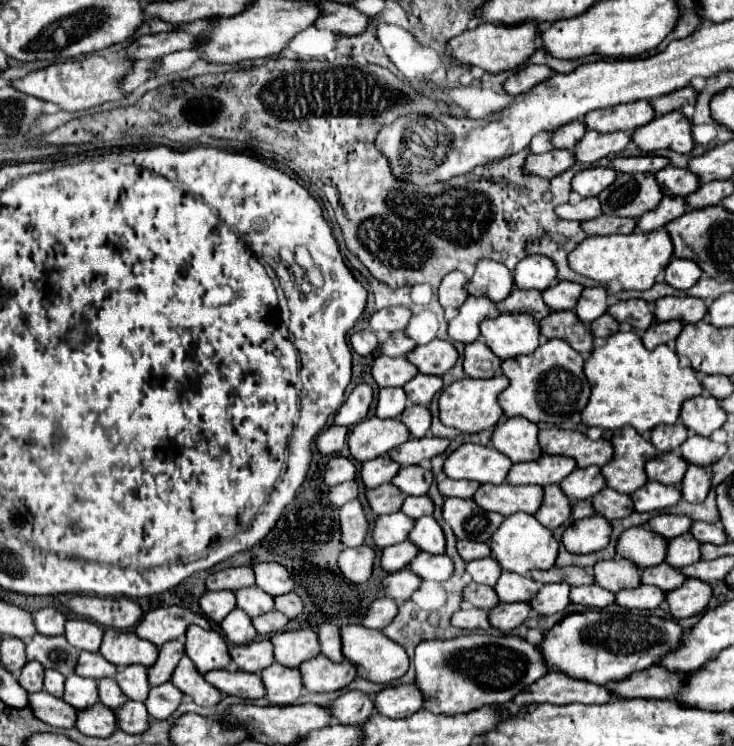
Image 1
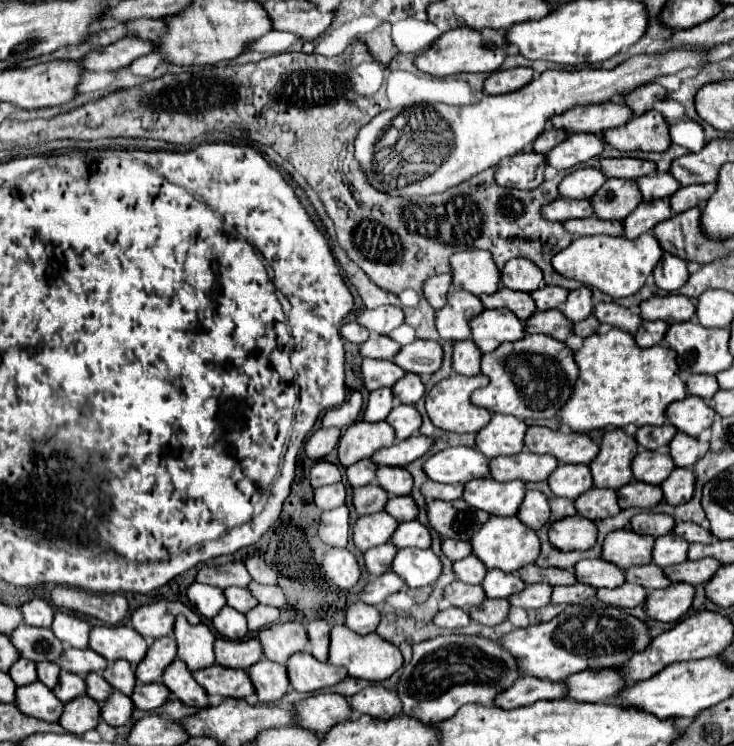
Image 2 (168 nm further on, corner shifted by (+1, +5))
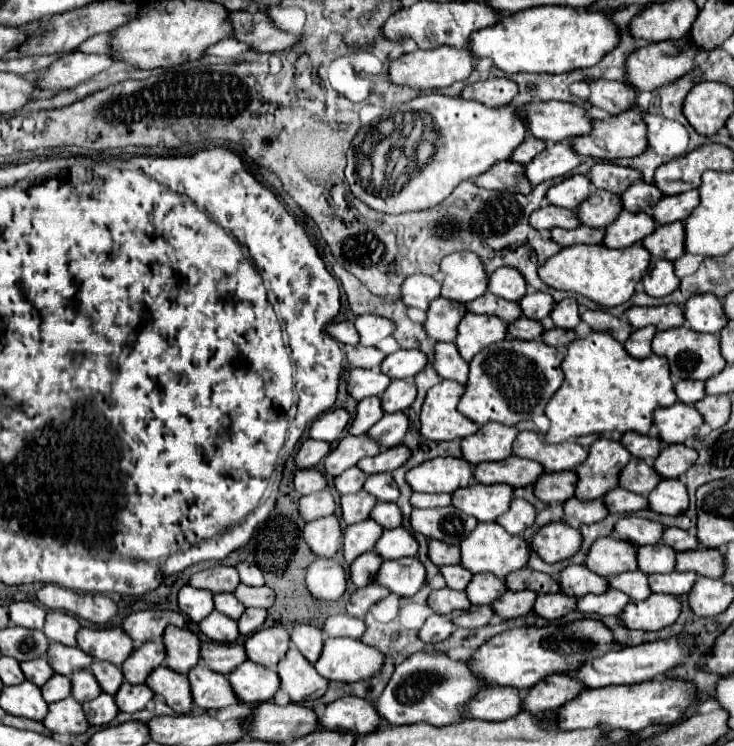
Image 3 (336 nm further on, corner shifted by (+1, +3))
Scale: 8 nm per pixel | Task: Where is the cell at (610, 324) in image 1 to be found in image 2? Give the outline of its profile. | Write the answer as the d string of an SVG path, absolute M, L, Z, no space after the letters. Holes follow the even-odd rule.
M588 316L586 320L574 324L574 334L586 338L586 336L592 336L592 334L598 330L598 326L600 326L600 322L598 322L594 316Z

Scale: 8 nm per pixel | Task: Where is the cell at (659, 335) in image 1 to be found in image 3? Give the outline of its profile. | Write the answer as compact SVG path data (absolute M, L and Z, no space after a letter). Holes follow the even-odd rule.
M644 326L644 328L638 328L630 334L630 338L624 342L624 348L630 356L634 358L646 358L652 354L652 338L656 334L656 328L654 326Z

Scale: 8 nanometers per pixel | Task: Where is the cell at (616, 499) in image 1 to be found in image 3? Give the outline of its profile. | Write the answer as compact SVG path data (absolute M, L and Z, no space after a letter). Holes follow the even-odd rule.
M574 496L568 502L564 502L564 512L566 512L566 516L578 520L580 524L594 524L608 516L608 508L602 498L580 500Z

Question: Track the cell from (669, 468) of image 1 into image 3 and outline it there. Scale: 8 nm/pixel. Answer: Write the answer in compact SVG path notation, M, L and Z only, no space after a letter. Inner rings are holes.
M632 458L620 472L620 486L630 492L642 494L642 496L646 496L650 490L654 490L660 480L662 480L660 474L650 464L646 464L644 460L638 460L638 458Z

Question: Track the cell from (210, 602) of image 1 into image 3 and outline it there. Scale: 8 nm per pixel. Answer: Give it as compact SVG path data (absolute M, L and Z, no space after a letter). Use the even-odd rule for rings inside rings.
M184 586L178 592L180 612L190 616L192 622L202 622L214 610L214 594L202 588Z

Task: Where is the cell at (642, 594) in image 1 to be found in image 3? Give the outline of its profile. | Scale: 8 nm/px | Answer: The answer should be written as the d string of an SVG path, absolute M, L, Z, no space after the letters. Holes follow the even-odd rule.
M608 590L604 594L586 594L578 598L578 610L590 612L590 614L620 614L628 604L628 594L620 594L620 590Z

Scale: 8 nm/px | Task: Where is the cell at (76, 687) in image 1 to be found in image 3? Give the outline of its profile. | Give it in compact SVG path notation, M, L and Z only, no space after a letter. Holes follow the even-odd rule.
M54 674L44 686L42 686L42 696L48 704L52 702L58 702L58 700L64 700L72 694L72 682L68 676L62 676L62 674Z

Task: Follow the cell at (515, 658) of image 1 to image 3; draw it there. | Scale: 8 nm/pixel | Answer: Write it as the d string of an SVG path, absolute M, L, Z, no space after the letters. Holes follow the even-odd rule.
M420 650L396 666L388 686L376 700L376 710L396 726L416 722L430 722L434 726L454 724L482 688L486 684L472 672L470 660L454 660L438 650Z

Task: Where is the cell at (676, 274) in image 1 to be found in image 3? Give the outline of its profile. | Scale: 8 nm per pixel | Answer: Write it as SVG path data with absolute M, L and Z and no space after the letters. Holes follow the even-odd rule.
M654 258L652 266L642 278L642 284L644 284L644 292L648 292L650 296L662 298L680 286L680 278L676 276L674 264L670 260Z

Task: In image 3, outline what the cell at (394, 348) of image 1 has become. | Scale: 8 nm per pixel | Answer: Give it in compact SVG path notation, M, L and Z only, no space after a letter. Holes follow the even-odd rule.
M344 346L346 358L354 368L380 368L386 354L374 346Z

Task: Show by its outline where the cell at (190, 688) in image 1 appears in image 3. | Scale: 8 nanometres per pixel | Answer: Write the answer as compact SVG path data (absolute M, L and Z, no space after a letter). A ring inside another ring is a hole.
M158 666L146 682L156 694L166 698L166 704L178 714L190 714L194 700L190 692L190 682L184 674L170 670L168 666Z

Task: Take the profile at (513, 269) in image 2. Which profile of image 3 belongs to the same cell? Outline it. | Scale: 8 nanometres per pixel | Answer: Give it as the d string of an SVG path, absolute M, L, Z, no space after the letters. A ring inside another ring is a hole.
M504 266L496 270L494 274L490 274L488 286L492 294L506 298L506 300L516 300L516 302L526 294L526 288L528 288L524 276L512 266Z

